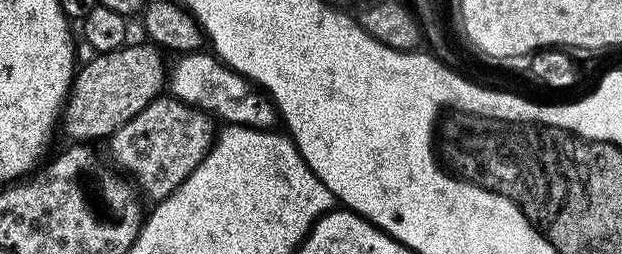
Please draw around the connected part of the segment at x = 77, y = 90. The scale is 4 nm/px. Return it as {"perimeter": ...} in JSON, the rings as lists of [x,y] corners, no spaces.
{"perimeter":[[[126,44],[115,52],[93,54],[85,67],[73,75],[69,97],[59,119],[60,129],[77,144],[93,144],[96,138],[108,139],[127,120],[139,116],[167,86],[166,55],[152,44]]]}

